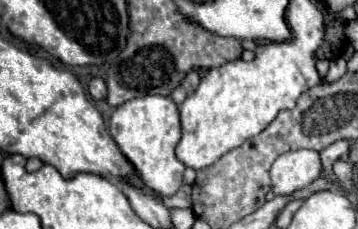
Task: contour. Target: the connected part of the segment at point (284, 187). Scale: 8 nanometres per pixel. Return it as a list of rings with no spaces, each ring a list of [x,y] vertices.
[[[298,149],[282,153],[270,169],[272,193],[274,195],[292,195],[298,189],[308,187],[322,173],[322,163],[318,151]]]

